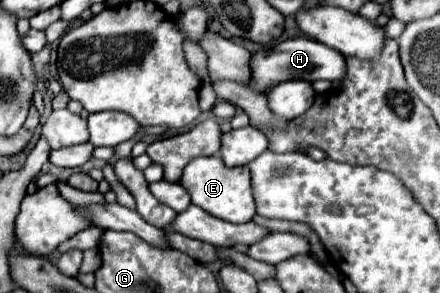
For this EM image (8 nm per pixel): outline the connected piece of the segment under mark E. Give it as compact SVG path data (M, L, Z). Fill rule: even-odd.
M211 156L211 158L195 158L191 164L187 164L179 184L189 192L191 202L205 212L233 222L233 224L243 224L251 222L255 216L255 202L251 196L251 174L247 172L247 166L237 166L237 168L227 168L221 158Z

